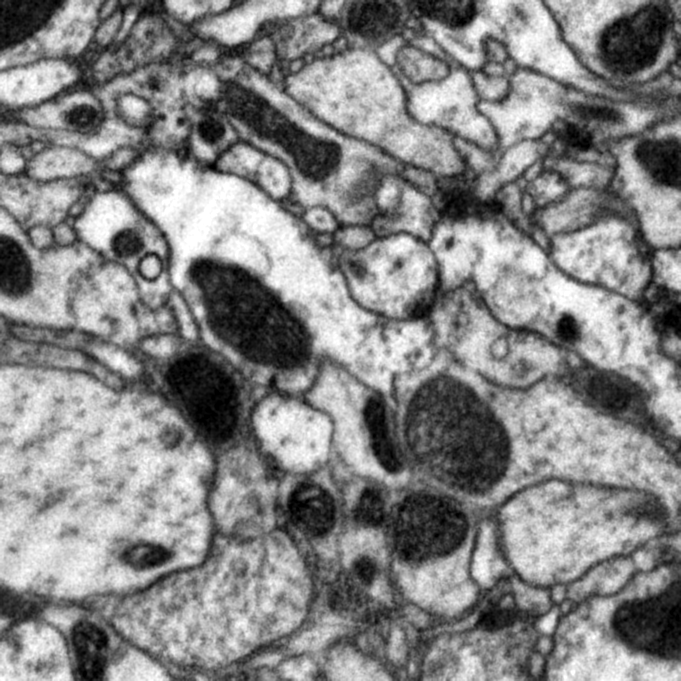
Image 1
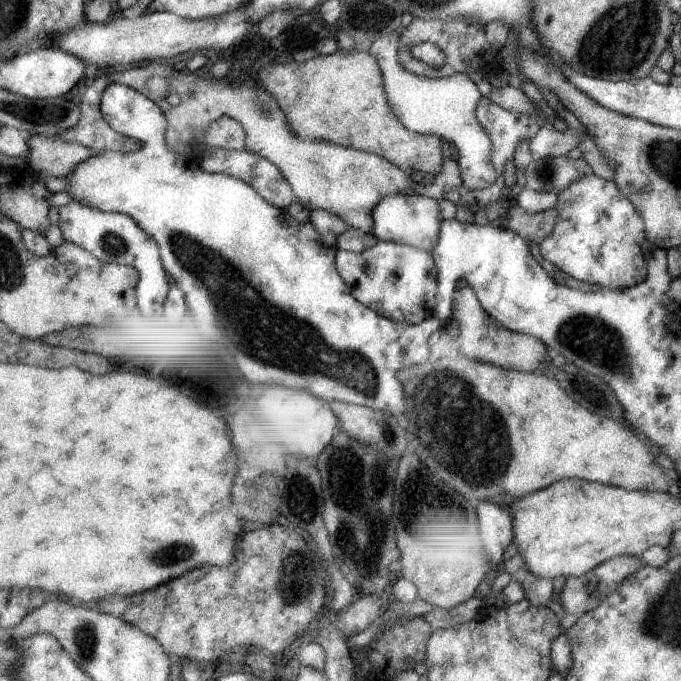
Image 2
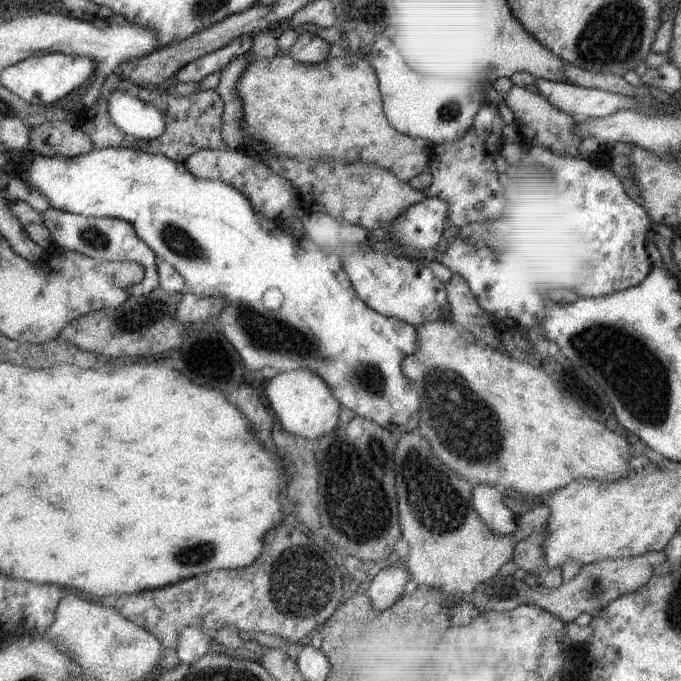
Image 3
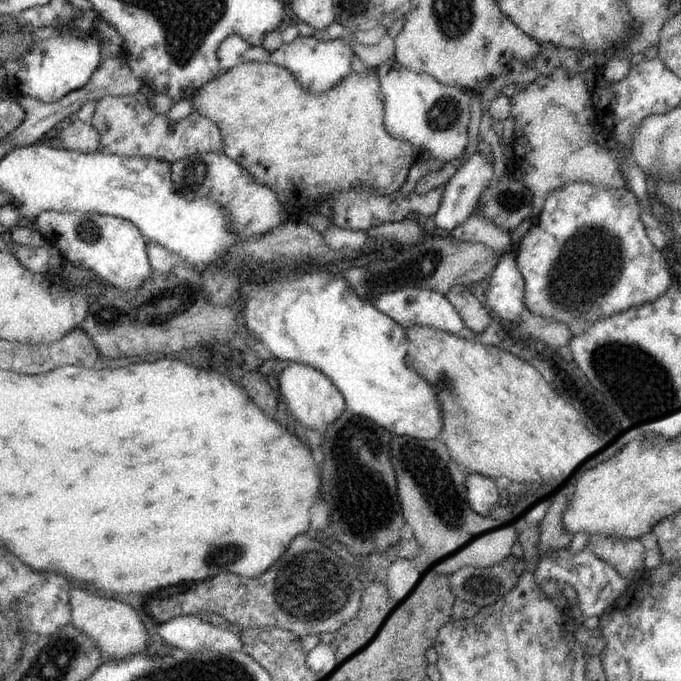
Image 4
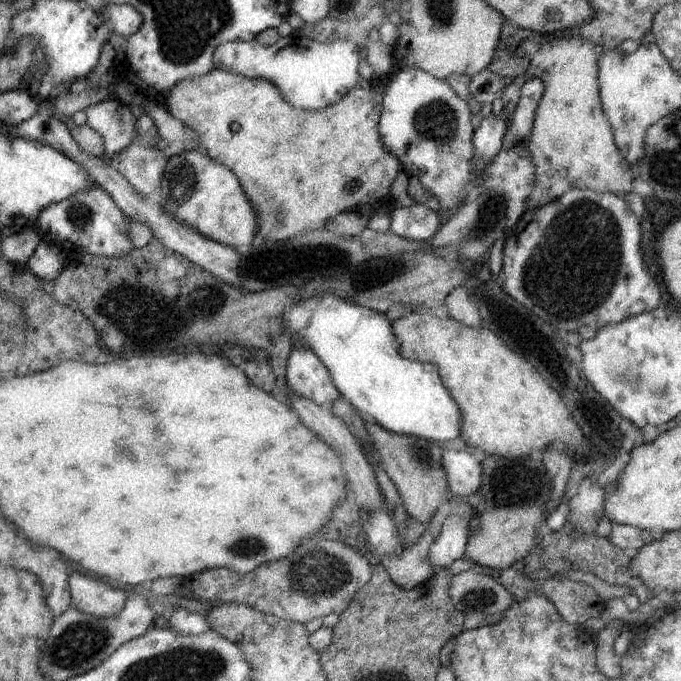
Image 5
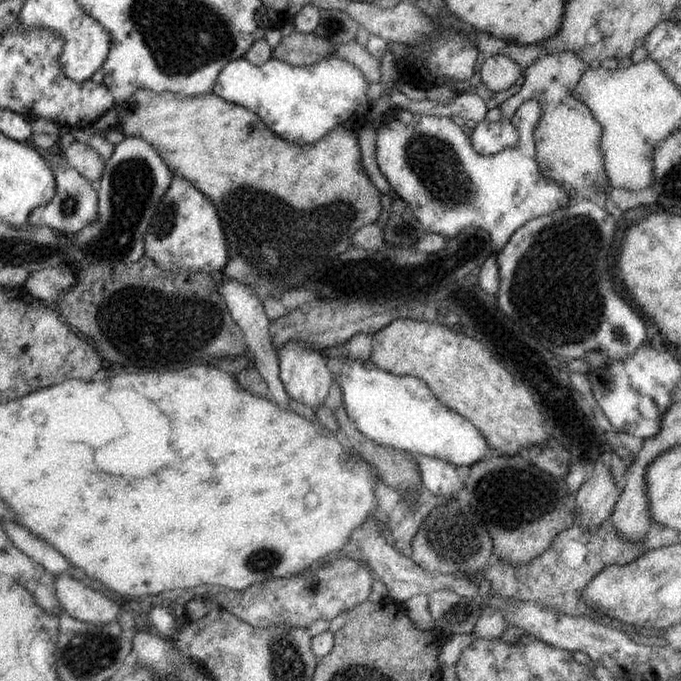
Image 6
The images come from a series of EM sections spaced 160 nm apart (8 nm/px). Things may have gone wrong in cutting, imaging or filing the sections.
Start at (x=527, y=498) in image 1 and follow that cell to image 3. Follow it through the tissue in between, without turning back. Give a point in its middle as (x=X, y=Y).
(x=590, y=520)

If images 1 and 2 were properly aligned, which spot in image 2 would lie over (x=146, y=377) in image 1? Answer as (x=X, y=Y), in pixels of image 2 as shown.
(x=146, y=377)

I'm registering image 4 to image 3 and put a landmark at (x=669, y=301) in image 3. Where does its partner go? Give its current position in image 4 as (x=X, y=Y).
(x=676, y=311)

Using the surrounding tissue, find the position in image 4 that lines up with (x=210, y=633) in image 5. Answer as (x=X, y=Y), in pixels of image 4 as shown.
(x=214, y=638)

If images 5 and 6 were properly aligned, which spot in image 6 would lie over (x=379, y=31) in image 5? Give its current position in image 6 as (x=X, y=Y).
(x=372, y=50)

